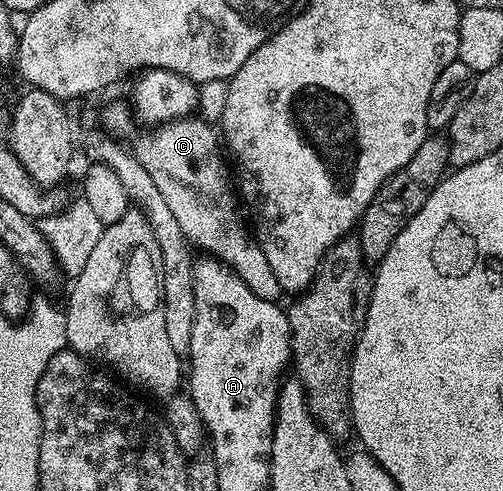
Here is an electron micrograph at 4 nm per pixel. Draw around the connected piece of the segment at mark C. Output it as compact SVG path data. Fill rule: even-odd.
M192 115L143 132L147 133L141 134L133 146L135 158L141 167L145 167L145 171L149 171L149 179L157 183L157 191L161 191L165 204L169 211L173 211L188 242L196 250L203 249L199 251L206 256L230 265L232 271L253 291L253 295L257 295L257 299L278 302L281 290L277 275L273 275L273 267L269 267L269 259L265 259L265 251L261 251L252 230L243 226L235 210L237 197L233 192L232 178L231 181L227 178L229 165L216 126Z

